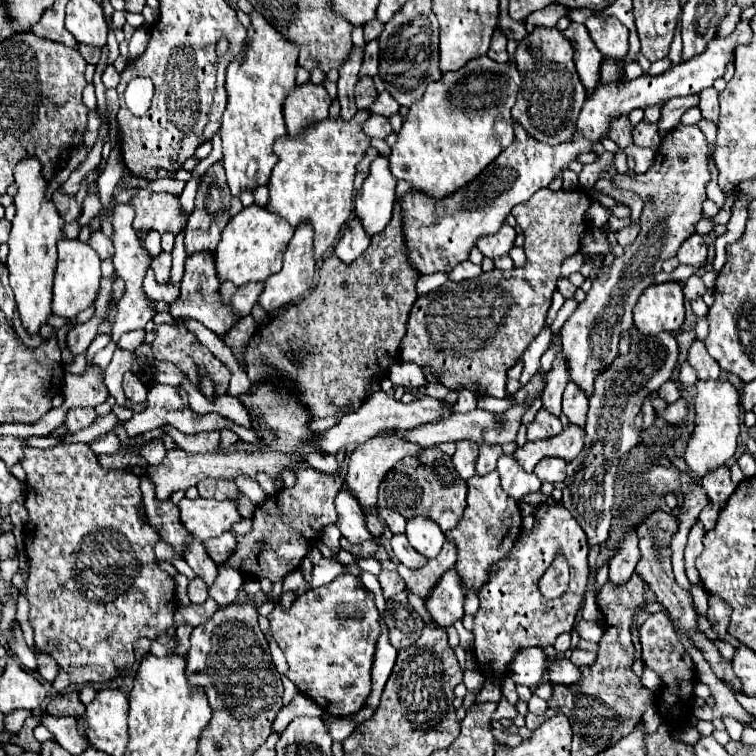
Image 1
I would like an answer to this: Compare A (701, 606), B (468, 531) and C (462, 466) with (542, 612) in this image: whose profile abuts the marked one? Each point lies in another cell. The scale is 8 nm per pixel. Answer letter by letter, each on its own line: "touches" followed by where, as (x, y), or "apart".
A: apart
B: touches (500, 560)
C: apart

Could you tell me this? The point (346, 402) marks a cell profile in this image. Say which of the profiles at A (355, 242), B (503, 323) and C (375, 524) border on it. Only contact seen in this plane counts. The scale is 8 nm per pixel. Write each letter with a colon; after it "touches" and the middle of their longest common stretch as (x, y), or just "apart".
A: touches (355, 259)
B: touches (406, 328)
C: apart

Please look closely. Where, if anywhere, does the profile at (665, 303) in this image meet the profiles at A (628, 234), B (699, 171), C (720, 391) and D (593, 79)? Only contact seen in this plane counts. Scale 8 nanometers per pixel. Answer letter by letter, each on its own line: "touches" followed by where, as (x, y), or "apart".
A: apart
B: touches (637, 301)
C: apart
D: apart

